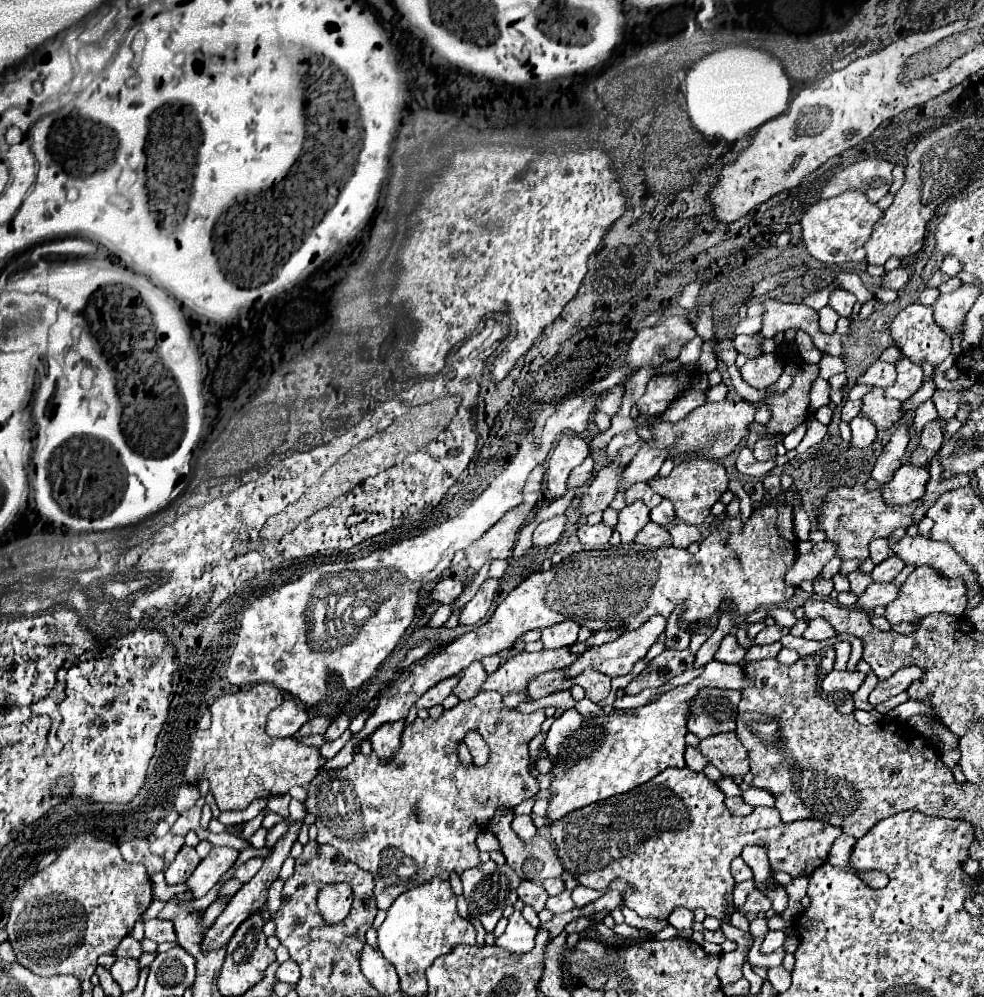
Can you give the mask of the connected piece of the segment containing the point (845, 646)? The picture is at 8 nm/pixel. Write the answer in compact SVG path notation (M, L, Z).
M838 641L834 645L836 651L836 660L834 663L834 670L843 671L846 669L847 662L851 653L851 645L848 641Z

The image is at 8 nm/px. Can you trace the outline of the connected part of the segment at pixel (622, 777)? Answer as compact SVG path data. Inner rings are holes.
M710 661L710 663L704 665L704 671L694 681L690 681L688 685L674 687L672 691L666 691L656 703L648 703L644 707L628 709L628 711L618 709L612 715L600 715L600 717L594 717L590 721L584 721L584 717L576 709L564 711L552 723L548 737L546 737L546 743L544 743L546 751L556 761L556 767L552 771L556 775L556 779L550 785L550 791L554 791L556 797L550 799L550 803L548 803L546 821L550 823L550 821L556 821L556 819L562 819L566 813L570 813L574 809L580 809L580 807L586 807L590 803L608 799L612 795L626 793L626 791L650 781L652 777L656 777L658 773L662 773L668 767L680 767L680 769L686 767L686 763L684 763L684 751L686 751L684 737L688 733L686 723L688 723L688 717L690 717L690 701L696 699L698 691L700 689L712 689L712 687L742 691L742 689L752 687L752 685L754 685L754 679L746 675L742 665L726 665L726 663L720 663L720 661Z

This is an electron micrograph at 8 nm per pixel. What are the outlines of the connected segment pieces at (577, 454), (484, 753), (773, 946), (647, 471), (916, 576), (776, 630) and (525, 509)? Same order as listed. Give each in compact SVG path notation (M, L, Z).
M566 435L558 441L546 463L546 485L552 499L558 499L568 489L568 477L576 465L588 457L588 443L582 437Z
M475 731L468 732L464 741L468 749L471 750L475 765L482 766L488 762L489 749L479 733Z
M768 931L768 935L764 937L764 943L762 943L760 951L762 951L762 953L772 953L772 951L780 949L780 947L782 947L782 943L784 943L784 939L786 939L786 935L784 935L784 933Z
M640 447L640 451L630 461L630 467L626 467L626 471L624 471L624 479L620 483L620 495L610 503L610 509L622 511L626 507L624 491L628 489L628 485L632 485L636 481L648 481L654 475L658 475L668 453L670 453L668 447Z
M916 567L914 573L906 579L906 583L900 589L900 597L892 601L886 607L886 619L890 623L914 623L930 613L948 613L948 615L962 615L968 605L966 597L966 583L962 579L948 579L940 573L936 573L932 567Z
M770 625L766 629L762 629L758 635L756 635L756 645L768 645L768 643L776 643L780 641L782 635L790 633L790 629L786 627L780 627L780 625Z
M536 467L536 471L532 471L532 475L528 477L528 491L524 491L522 505L508 511L486 535L466 548L466 560L470 569L480 571L480 567L492 559L504 560L510 557L516 543L516 533L540 497L542 479L544 467Z

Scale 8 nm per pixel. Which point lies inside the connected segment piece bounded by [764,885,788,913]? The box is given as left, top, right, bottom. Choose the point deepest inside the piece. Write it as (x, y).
(778, 897)

